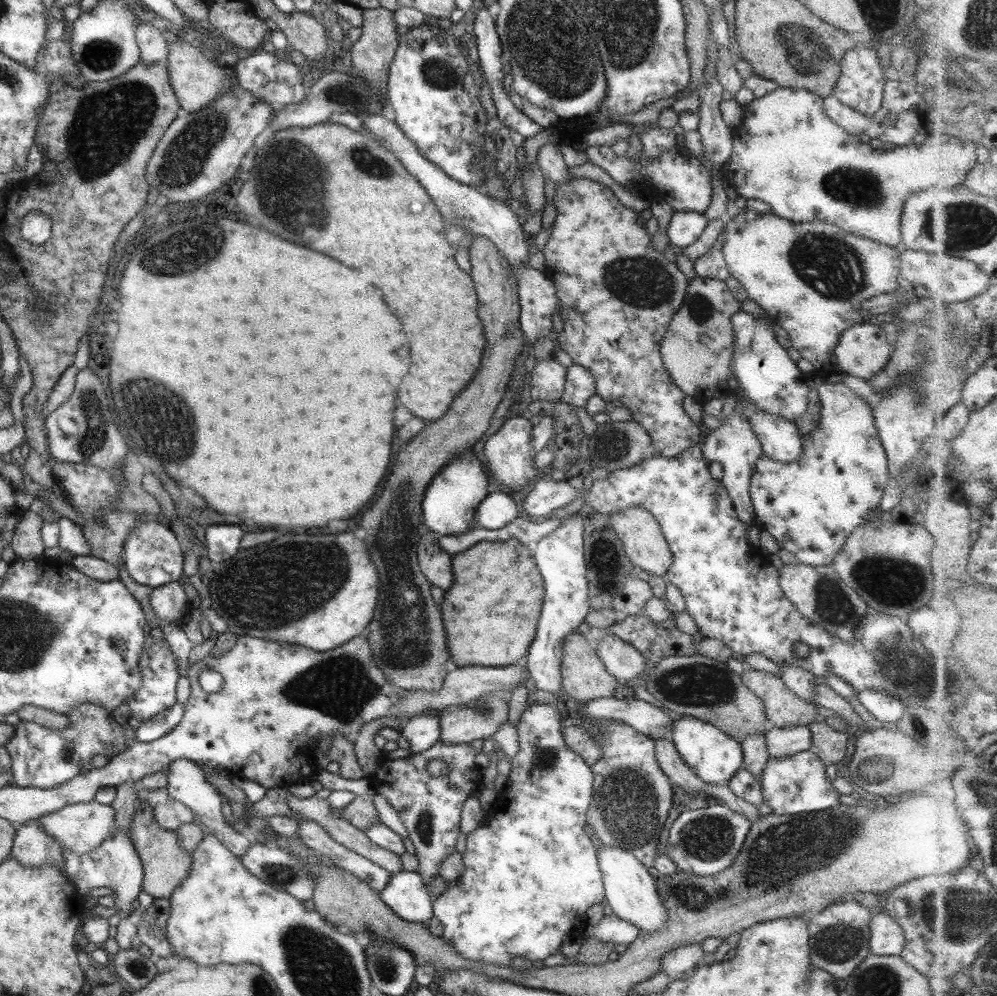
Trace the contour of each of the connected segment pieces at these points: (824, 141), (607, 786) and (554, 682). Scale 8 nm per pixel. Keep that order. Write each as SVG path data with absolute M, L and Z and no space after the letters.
M778 87L774 92L769 92L768 95L755 98L750 104L742 105L743 121L742 124L733 129L733 152L727 162L721 166L719 173L723 181L727 181L730 186L740 197L746 199L758 198L772 207L772 213L780 218L792 221L793 223L809 223L812 221L822 221L830 223L834 226L849 232L858 238L866 240L874 240L878 244L884 244L888 247L901 248L902 233L901 233L901 216L906 202L906 199L915 192L927 190L931 187L937 188L955 188L967 183L968 176L973 172L973 169L978 165L978 147L981 144L971 141L964 141L954 136L930 136L920 145L907 145L897 147L891 152L883 151L881 148L872 148L869 144L864 144L858 135L854 136L840 128L832 118L826 116L824 112L824 102L822 97L814 95L802 88L784 88Z
M588 721L589 723L599 723L599 728L594 728L595 739L599 742L599 747L603 752L602 758L599 758L594 765L591 765L591 769L594 773L594 790L592 802L589 804L587 814L587 824L595 830L595 835L600 838L603 842L603 846L617 846L618 848L624 849L626 852L630 852L633 856L647 869L654 867L656 858L660 855L658 853L658 838L660 830L664 830L664 822L668 818L670 809L672 808L672 794L673 794L673 783L671 780L662 772L660 765L658 764L657 758L655 757L655 740L649 736L643 735L640 732L634 730L626 724L617 724L616 722L605 722L605 721Z
M579 513L568 515L561 525L539 540L533 547L535 565L544 581L546 600L537 623L534 642L530 646L525 662L536 686L544 692L556 694L562 690L562 645L570 632L578 630L592 610L588 604L589 584L586 579L587 566L583 539L584 517Z

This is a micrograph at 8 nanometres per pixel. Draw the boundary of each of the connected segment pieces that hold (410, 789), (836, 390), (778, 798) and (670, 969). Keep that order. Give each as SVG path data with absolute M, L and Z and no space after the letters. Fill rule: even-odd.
M438 741L420 754L396 760L382 759L377 773L370 780L375 790L383 794L398 811L415 846L414 855L419 864L417 871L429 891L431 882L439 875L442 861L456 852L462 806L472 790L482 782L482 768L474 761L476 754L470 743L442 744ZM430 762L444 762L449 766L449 771L446 775L435 777L427 769Z
M825 381L817 387L821 406L820 422L814 430L811 430L808 434L802 436L803 445L800 456L792 462L783 463L769 459L762 453L760 458L756 461L749 488L754 507L756 526L765 529L768 534L771 534L776 539L780 549L785 548L786 550L793 552L800 563L807 564L808 566L824 566L832 564L834 557L840 552L846 539L854 532L855 527L877 520L873 512L880 506L884 488L886 488L889 483L888 459L884 447L882 446L878 429L875 425L873 402L864 400L864 398L861 398L860 396L856 396L850 388L846 388L847 386L844 383L832 384Z
M813 749L795 753L794 756L769 758L760 779L763 802L777 815L828 810L840 805L840 793L826 775L826 765Z
M701 943L682 945L662 955L661 971L673 978L692 973L702 956L704 951Z

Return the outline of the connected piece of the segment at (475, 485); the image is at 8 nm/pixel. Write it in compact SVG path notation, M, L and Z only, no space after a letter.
M472 454L459 456L450 461L431 480L422 501L424 530L442 536L460 536L478 526L476 512L478 505L486 498L488 474L482 463Z

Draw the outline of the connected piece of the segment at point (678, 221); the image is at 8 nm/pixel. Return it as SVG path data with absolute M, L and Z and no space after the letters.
M674 211L667 233L669 243L685 250L700 238L707 223L702 213Z

